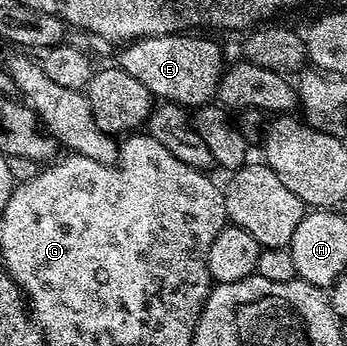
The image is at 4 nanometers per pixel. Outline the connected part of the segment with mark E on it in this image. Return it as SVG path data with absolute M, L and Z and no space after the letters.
M191 32L162 34L152 38L136 38L128 42L117 59L120 70L129 72L133 80L141 80L156 99L175 102L179 106L198 108L208 105L219 93L219 81L225 69L223 50L207 38Z

